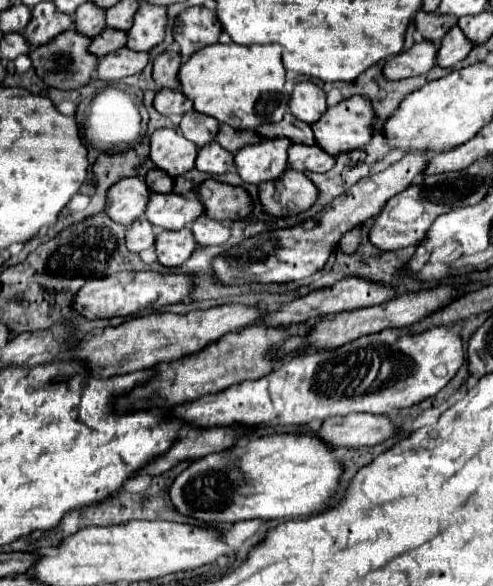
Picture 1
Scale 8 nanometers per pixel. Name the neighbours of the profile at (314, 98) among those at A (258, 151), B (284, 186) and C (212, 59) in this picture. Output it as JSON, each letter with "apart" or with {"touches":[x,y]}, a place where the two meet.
{"A":"apart","B":"apart","C":{"touches":[288,103]}}

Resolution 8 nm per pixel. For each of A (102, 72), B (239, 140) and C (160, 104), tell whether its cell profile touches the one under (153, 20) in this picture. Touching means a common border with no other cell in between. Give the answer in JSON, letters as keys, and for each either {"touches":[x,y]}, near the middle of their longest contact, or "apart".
{"A":{"touches":[136,49]},"B":"apart","C":"apart"}

